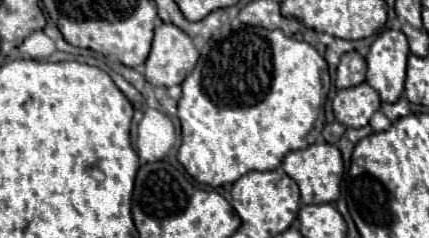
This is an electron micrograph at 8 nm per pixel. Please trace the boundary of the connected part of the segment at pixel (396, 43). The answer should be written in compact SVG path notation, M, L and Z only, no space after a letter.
M402 31L380 33L366 55L366 83L378 91L386 103L396 103L404 91L408 59L408 39Z

